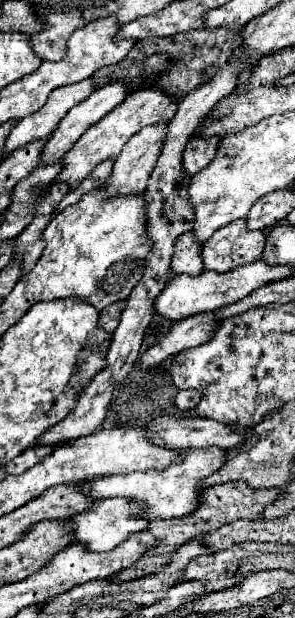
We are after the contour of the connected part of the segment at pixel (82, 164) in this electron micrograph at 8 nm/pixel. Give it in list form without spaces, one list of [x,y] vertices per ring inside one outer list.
[[[147,88],[147,90],[135,90],[133,94],[127,96],[125,102],[121,102],[115,110],[111,110],[105,118],[101,118],[95,126],[91,126],[81,140],[77,140],[77,144],[63,156],[63,170],[57,176],[57,182],[65,182],[71,188],[77,188],[81,184],[81,180],[85,180],[85,176],[89,176],[89,172],[93,172],[93,168],[97,164],[101,164],[103,160],[115,158],[123,144],[135,134],[139,132],[143,126],[149,124],[157,124],[157,122],[167,122],[175,116],[177,112],[177,100],[167,94],[165,90],[157,90],[157,88]]]

